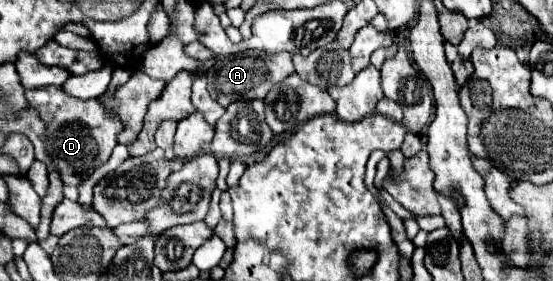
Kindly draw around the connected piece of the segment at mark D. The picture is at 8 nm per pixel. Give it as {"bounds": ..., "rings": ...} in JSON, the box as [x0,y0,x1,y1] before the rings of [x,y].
{"bounds":[25,87,123,201],"rings":[[[59,87],[31,89],[25,93],[25,97],[29,105],[33,105],[33,109],[41,115],[41,119],[49,123],[49,131],[45,133],[45,149],[49,151],[49,157],[61,175],[63,197],[75,201],[79,185],[109,159],[123,125],[117,117],[107,117],[97,99],[75,99],[65,95],[65,91]]]}

